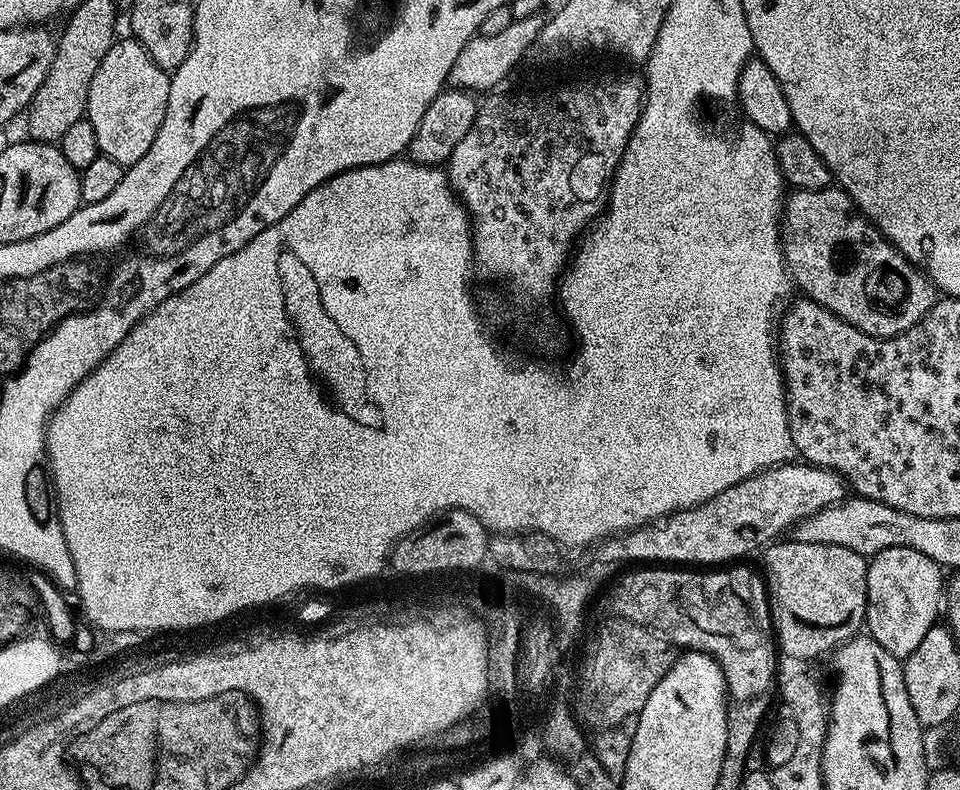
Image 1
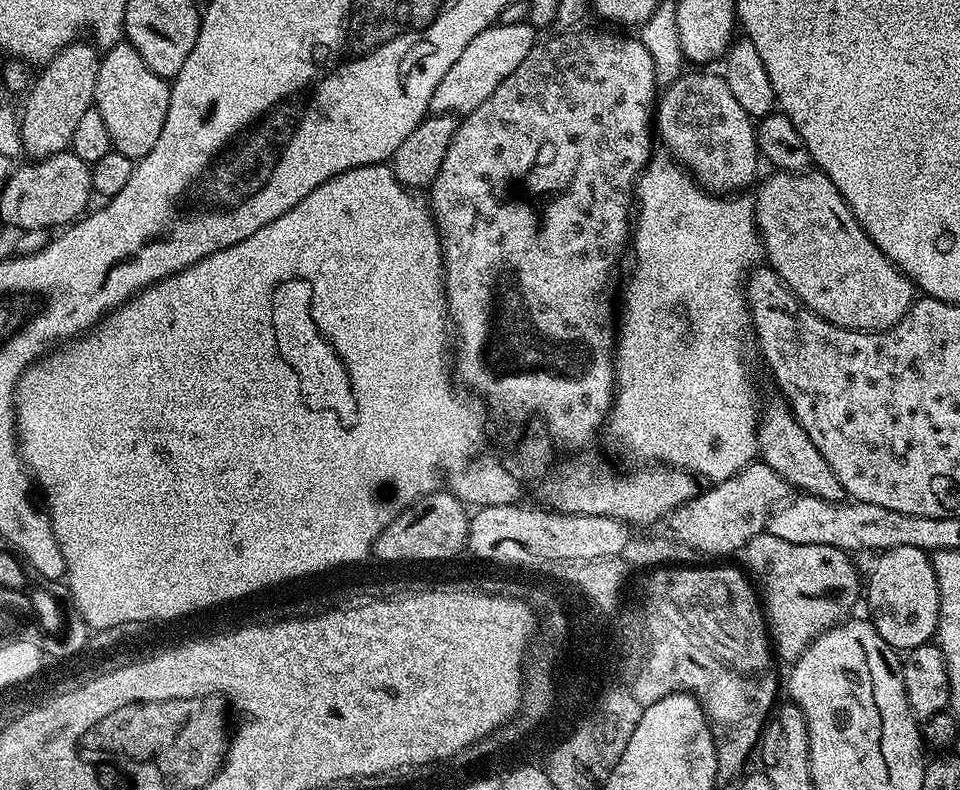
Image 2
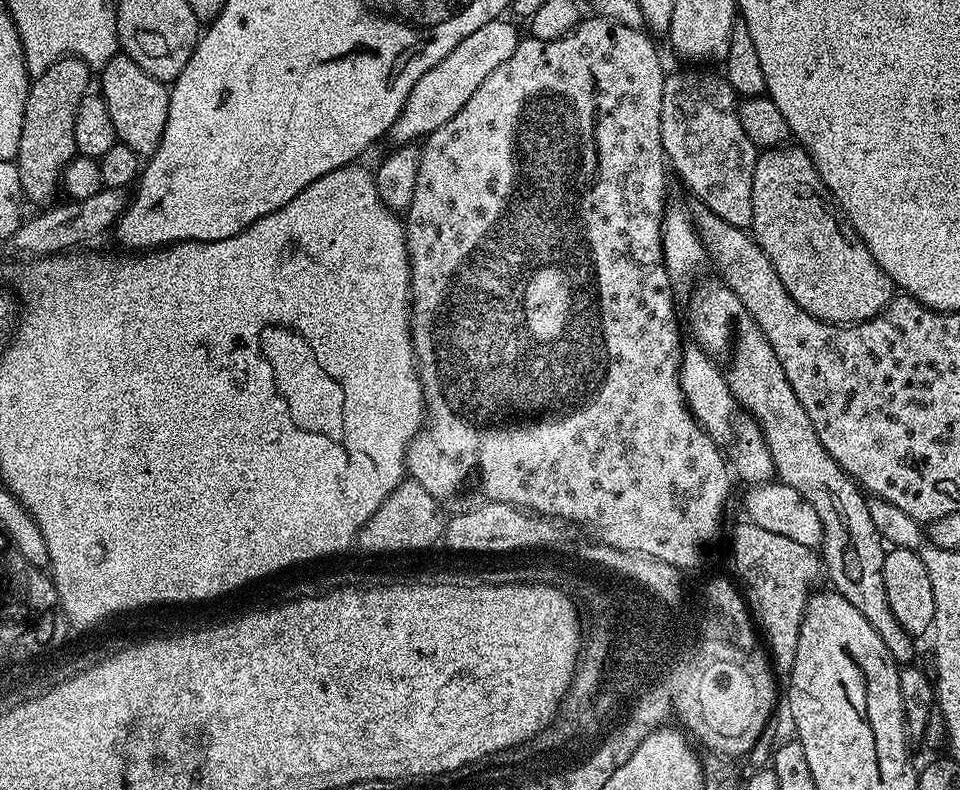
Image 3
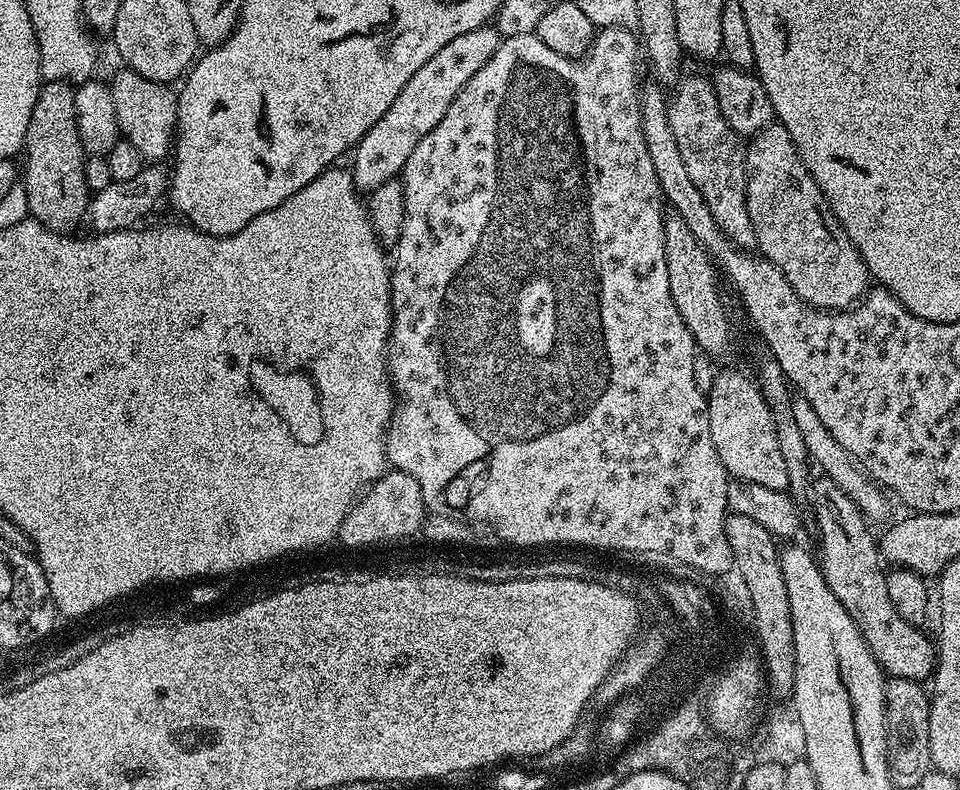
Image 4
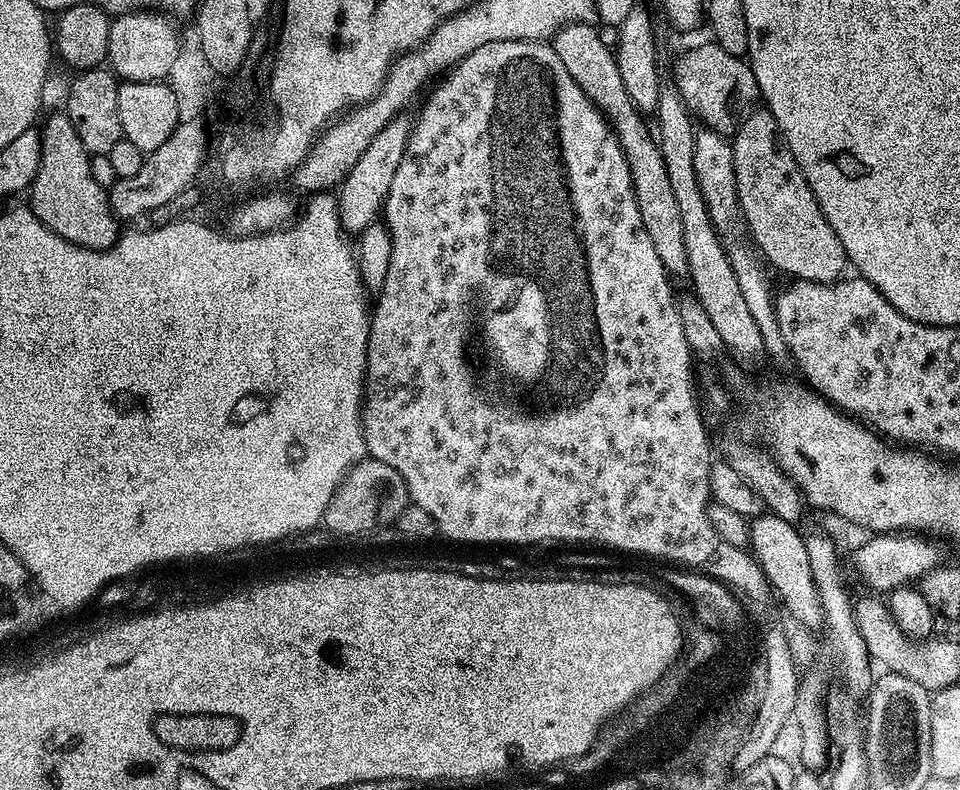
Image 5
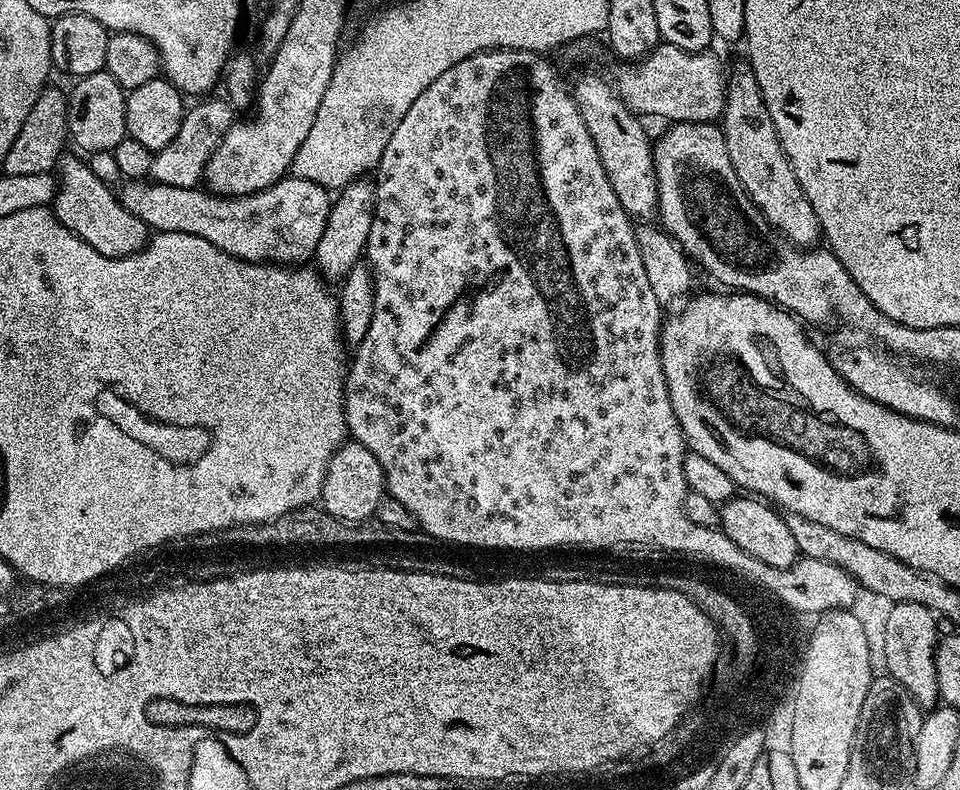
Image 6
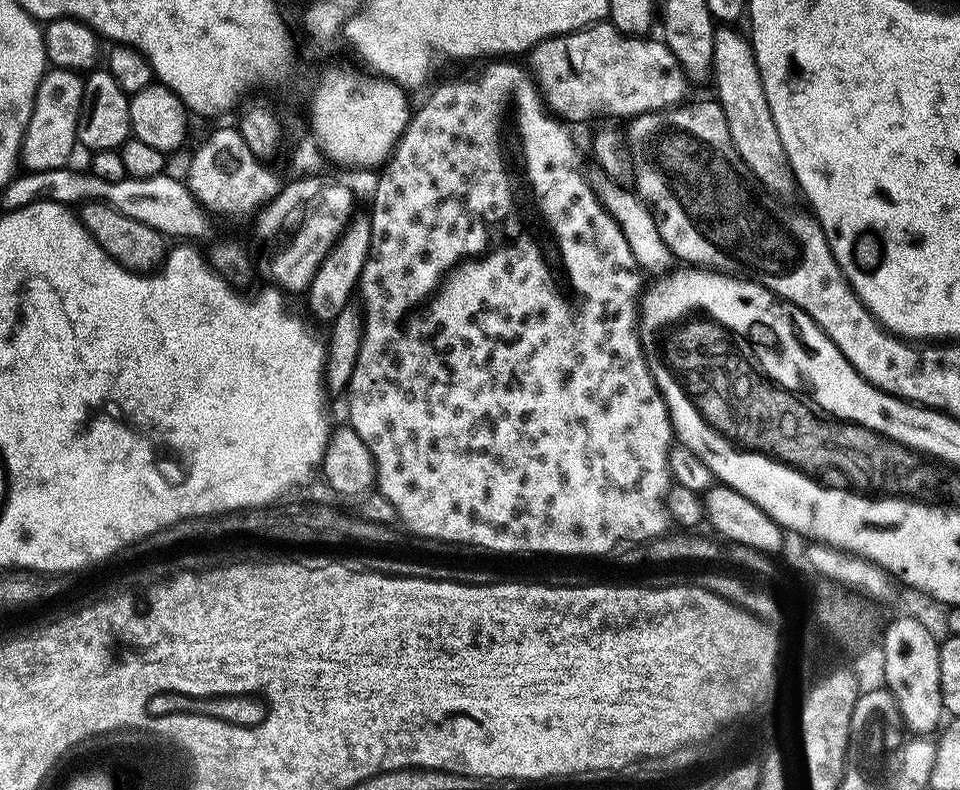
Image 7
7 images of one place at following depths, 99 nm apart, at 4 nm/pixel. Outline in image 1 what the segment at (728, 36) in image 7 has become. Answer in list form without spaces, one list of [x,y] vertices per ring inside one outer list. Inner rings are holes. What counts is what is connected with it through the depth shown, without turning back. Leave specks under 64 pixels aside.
[[[839,186],[822,190],[795,189],[782,204],[782,243],[784,267],[793,285],[799,291],[801,288],[807,299],[818,302],[838,318],[850,322],[850,326],[871,336],[887,338],[910,330],[910,326],[918,323],[937,302],[936,285],[862,215],[856,203]]]

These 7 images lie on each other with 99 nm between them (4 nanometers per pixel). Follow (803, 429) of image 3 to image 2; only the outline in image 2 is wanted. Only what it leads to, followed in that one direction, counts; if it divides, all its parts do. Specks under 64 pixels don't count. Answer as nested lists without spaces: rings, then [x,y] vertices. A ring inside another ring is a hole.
[[[775,398],[768,405],[761,407],[756,421],[756,446],[758,456],[763,463],[770,466],[783,480],[801,493],[817,496],[823,500],[834,500],[837,502],[845,499],[846,493],[842,482],[838,482],[838,474],[830,470],[830,462],[822,458],[818,446],[810,442],[806,430],[798,418],[792,413],[792,407],[787,400]]]

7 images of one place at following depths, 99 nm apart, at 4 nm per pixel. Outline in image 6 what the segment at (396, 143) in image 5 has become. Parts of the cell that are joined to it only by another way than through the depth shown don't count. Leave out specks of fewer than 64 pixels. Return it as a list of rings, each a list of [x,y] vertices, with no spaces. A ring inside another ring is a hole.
[[[364,178],[353,180],[335,193],[330,218],[326,222],[326,230],[322,230],[322,238],[318,242],[314,257],[315,267],[325,281],[343,280],[346,274],[350,274],[354,265],[361,263],[365,255],[376,209],[376,189],[366,181]]]

